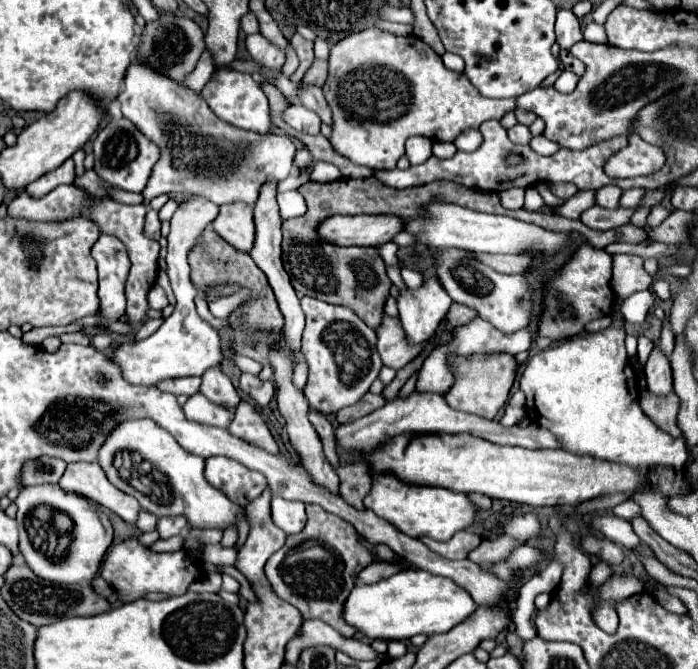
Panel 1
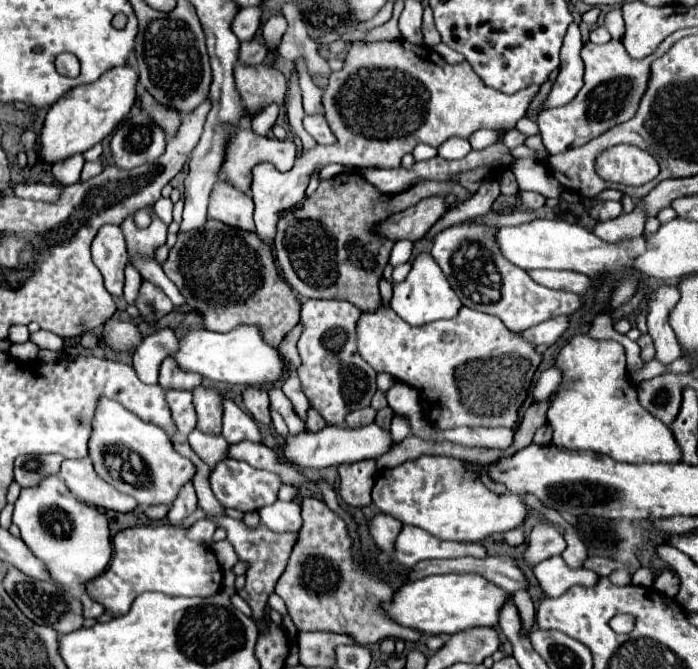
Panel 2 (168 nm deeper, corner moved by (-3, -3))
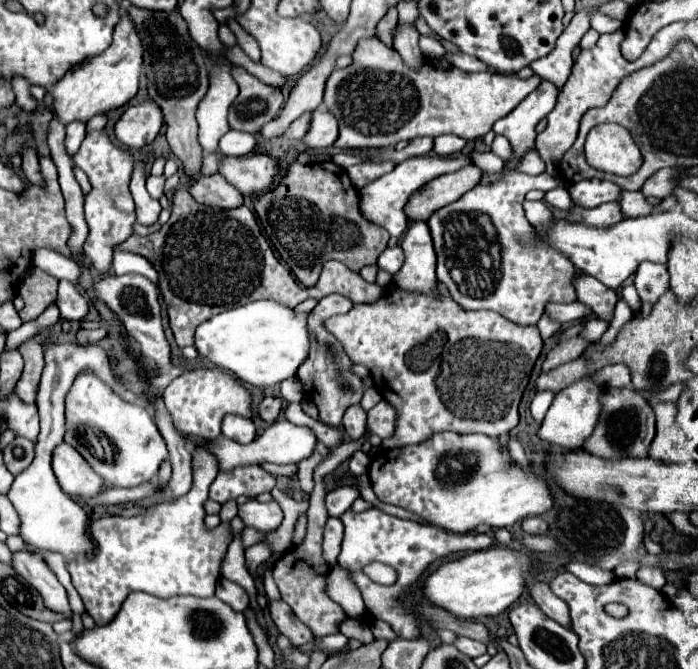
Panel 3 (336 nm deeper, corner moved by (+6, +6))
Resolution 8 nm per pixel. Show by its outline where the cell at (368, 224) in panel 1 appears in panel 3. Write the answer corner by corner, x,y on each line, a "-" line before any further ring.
472,163
466,165
464,169
458,169
456,173
444,173
436,177
410,197
406,205
406,215
414,221
416,219
426,221
434,211
448,203
454,203
464,193
468,193
468,189
474,189
480,183
482,175
484,171

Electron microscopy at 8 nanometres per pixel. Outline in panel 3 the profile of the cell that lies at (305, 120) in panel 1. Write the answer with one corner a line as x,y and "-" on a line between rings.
316,109
312,115
312,123
310,129
304,137
306,149
308,151
322,151
328,149
330,145
334,145
338,137
338,121
332,113
324,111
324,109

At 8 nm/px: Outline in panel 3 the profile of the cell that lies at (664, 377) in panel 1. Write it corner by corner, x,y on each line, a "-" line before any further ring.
642,261
642,265
636,271
636,291
642,301
656,303
660,295
670,287
668,283
668,269
666,265
652,263
652,261

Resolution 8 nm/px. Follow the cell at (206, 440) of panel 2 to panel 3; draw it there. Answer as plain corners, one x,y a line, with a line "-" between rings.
192,451
194,485
190,493
174,501
158,503
134,517
102,517
90,523
90,537
96,541
90,557
66,561
72,585
76,587
88,615
96,625
110,623
132,591
144,591
162,599
176,595
212,597
220,579
220,567
232,541
230,525
208,529
204,525
204,503
208,487
216,479
216,459
204,451

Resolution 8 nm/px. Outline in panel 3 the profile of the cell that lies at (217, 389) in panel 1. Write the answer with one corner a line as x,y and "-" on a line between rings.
226,415
224,423
222,423
222,435
246,445
256,439
256,429
250,419
244,419
238,415

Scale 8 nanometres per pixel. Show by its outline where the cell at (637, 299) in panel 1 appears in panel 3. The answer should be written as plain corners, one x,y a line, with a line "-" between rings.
590,319
590,321
584,323
584,327
582,327
582,331
580,331
580,337
582,337
584,341
588,341
588,343
598,343
606,329
608,329
608,323
604,323
604,321
600,321
600,319

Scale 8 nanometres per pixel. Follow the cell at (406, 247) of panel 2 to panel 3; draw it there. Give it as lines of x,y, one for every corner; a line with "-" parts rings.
422,155
422,157
410,157
406,159
406,163
396,165
390,173
378,177
376,181
370,181
368,185
364,185
362,189
358,189
360,193
360,211
364,213
364,217
368,217
368,221
380,221
380,225
394,237
400,237
406,227
408,227
408,217
404,213
404,207
410,199
410,195
416,189
422,189
428,181
440,177
442,173
450,173
456,169
462,169
464,165
472,163
468,155
460,155
460,157
434,157
434,155

